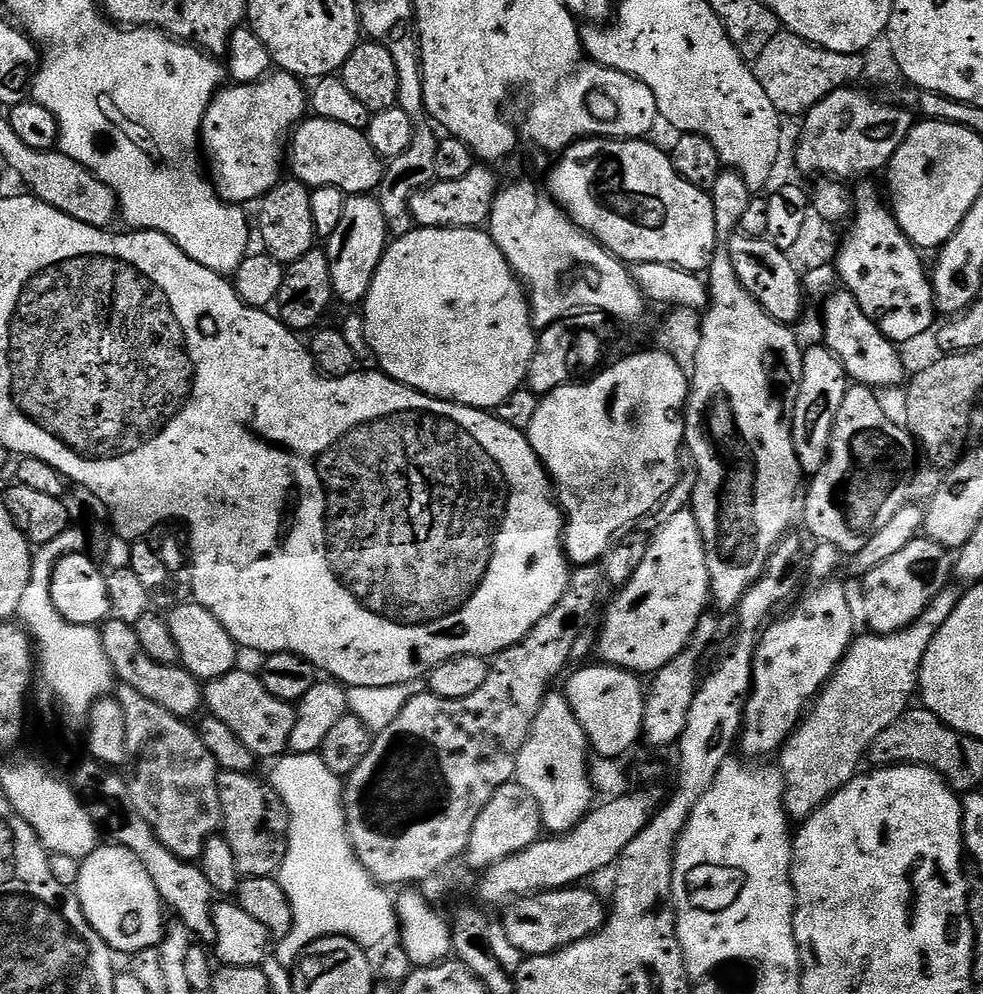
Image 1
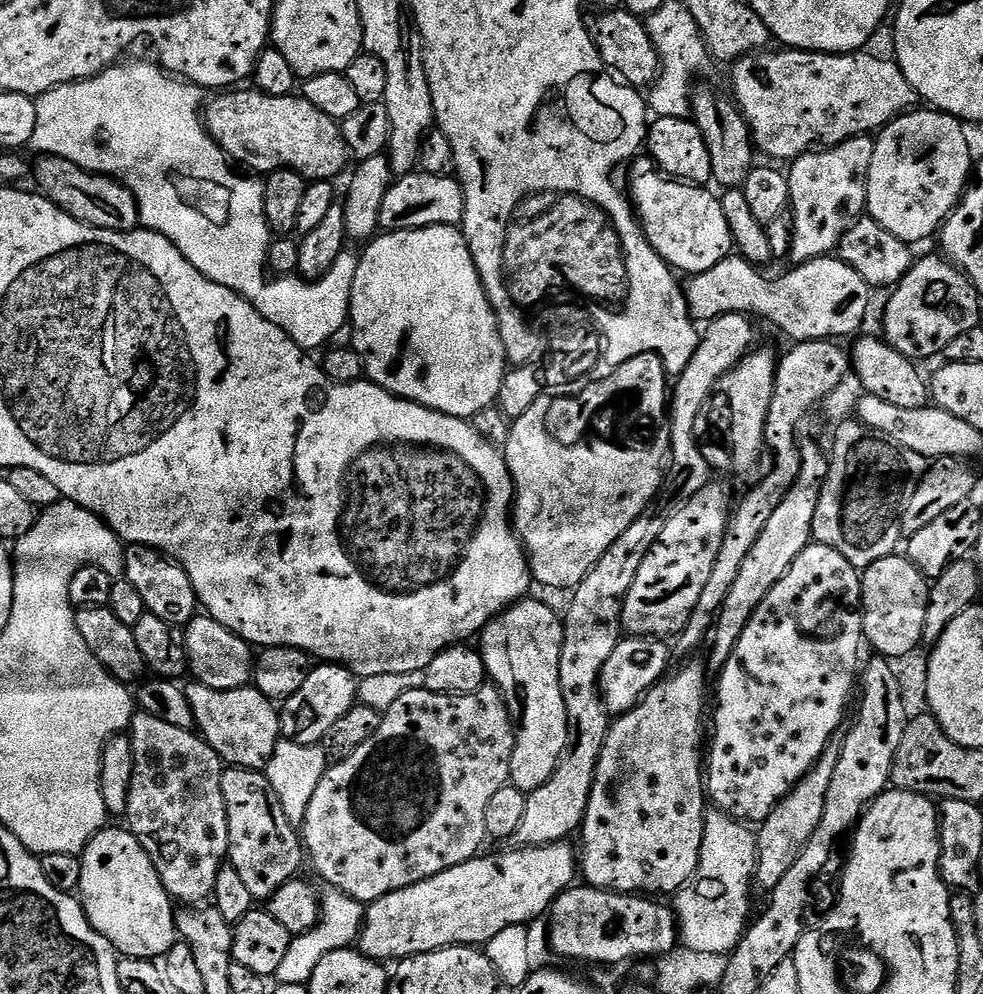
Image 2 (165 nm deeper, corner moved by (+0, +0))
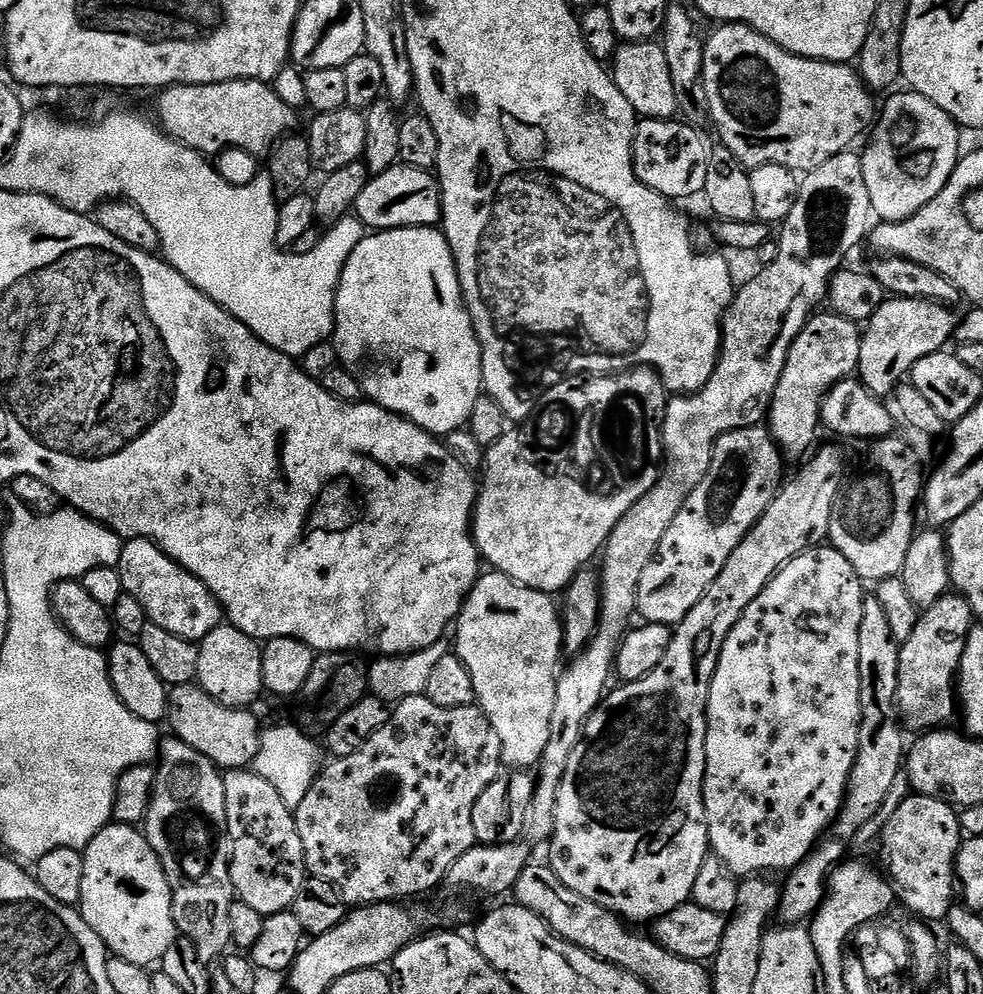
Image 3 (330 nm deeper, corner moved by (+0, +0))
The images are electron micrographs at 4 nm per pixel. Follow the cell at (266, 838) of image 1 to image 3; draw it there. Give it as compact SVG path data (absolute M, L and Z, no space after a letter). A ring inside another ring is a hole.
M251 767L225 771L223 778L230 845L228 869L235 899L246 902L246 906L258 910L258 914L263 916L287 912L291 909L294 898L298 898L298 890L302 890L306 879L302 838L298 838L298 826L293 809L288 808L286 802L282 802L282 794L278 794L278 790L274 790L274 786L270 786L270 782L266 782Z

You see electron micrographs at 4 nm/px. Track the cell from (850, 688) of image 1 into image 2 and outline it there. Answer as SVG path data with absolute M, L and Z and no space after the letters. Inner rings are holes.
M830 746L820 755L816 767L792 789L791 794L782 798L778 806L759 825L756 832L756 875L754 884L764 894L771 894L774 886L782 882L783 876L802 858L802 850L814 838L814 830L818 830L818 822L822 822L822 810L826 810L826 790L830 790L830 778L834 778L834 766L838 766L840 749Z

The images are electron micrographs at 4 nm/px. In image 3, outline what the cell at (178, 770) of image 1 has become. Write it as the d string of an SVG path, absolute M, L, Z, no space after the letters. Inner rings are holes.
M173 735L161 739L154 767L156 781L142 831L154 854L158 854L158 862L162 862L162 870L168 879L177 933L194 942L198 958L212 966L232 944L230 906L234 902L234 893L228 869L230 845L224 778L221 769Z

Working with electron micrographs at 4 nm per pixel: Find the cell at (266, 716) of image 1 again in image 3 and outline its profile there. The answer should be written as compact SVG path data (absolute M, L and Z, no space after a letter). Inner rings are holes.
M199 683L175 685L168 694L168 714L166 724L169 724L171 735L176 736L182 742L186 742L186 746L192 746L194 750L198 750L198 754L202 754L221 770L231 770L234 768L249 767L255 761L258 754L258 746L260 745L260 733L262 724L256 721L255 711L247 708L227 708L222 706L222 702L218 702L214 698L210 698L210 694L206 694L206 690L200 688Z

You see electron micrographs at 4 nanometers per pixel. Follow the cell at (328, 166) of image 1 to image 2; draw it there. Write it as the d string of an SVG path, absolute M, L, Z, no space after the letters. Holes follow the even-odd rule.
M228 90L213 95L216 97L207 101L202 112L204 127L235 163L237 160L253 168L248 169L253 173L261 174L290 168L309 182L335 181L335 176L350 163L341 125L322 114L322 110L310 106L303 95L271 96L255 90L240 91L244 90Z

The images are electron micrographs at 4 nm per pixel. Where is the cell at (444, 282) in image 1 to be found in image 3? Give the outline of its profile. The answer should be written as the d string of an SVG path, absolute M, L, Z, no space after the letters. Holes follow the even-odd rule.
M435 227L430 228L395 228L389 232L373 231L365 235L362 242L350 254L350 262L342 270L340 285L336 291L336 326L332 330L331 343L336 348L336 359L339 367L345 368L362 386L365 397L379 408L385 408L395 414L404 416L410 422L414 422L422 430L432 433L437 438L447 438L450 433L465 427L474 410L474 402L482 394L484 379L482 378L482 350L476 337L476 331L472 325L472 319L468 313L468 307L464 304L464 295L460 289L460 279L456 273L456 263L452 257L452 251L448 245L448 239L443 231Z

